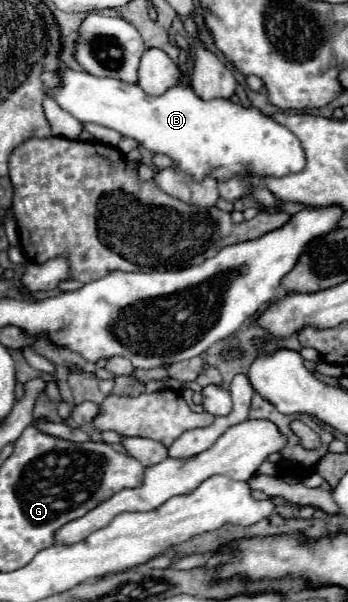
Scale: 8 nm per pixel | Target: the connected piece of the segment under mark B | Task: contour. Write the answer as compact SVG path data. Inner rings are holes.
M59 68L59 70L43 70L41 82L47 92L63 110L75 116L79 122L95 122L107 128L121 132L123 136L135 138L143 148L151 152L161 152L173 158L173 166L179 166L195 180L203 180L205 176L213 176L215 180L225 180L231 176L243 176L253 172L257 176L287 176L301 172L305 168L303 148L293 132L259 112L257 108L243 108L241 104L233 104L229 100L201 100L195 96L191 84L181 82L175 88L167 90L161 96L145 94L137 84L129 84L115 78L99 78L83 70Z

